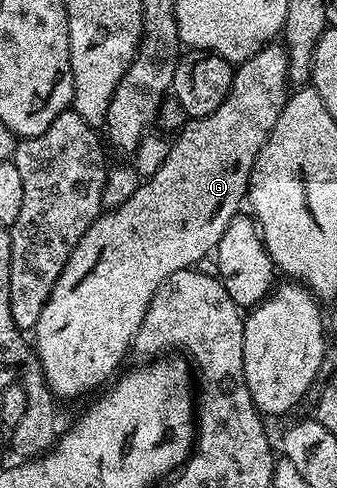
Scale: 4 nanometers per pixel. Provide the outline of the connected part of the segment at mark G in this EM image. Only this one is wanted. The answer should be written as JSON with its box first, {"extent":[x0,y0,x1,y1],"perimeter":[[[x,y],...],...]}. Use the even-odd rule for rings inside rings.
{"extent":[31,42,290,397],"perimeter":[[[270,42],[256,52],[250,60],[245,60],[241,64],[236,65],[233,81],[231,82],[231,90],[227,94],[227,98],[223,98],[219,110],[215,110],[206,116],[190,119],[181,128],[177,136],[179,137],[178,140],[176,137],[172,141],[169,156],[159,166],[154,176],[146,179],[144,182],[138,183],[135,194],[131,194],[131,198],[127,198],[127,202],[123,202],[118,208],[102,211],[97,221],[87,230],[87,234],[83,234],[83,238],[79,238],[75,250],[71,250],[71,258],[67,258],[67,266],[63,266],[63,274],[59,274],[59,278],[51,290],[49,301],[43,306],[43,314],[39,314],[39,322],[31,330],[31,336],[37,339],[37,348],[35,344],[35,357],[38,363],[41,364],[46,385],[54,397],[81,396],[84,392],[91,391],[92,388],[98,387],[97,389],[100,389],[118,371],[116,368],[124,362],[125,355],[130,355],[133,339],[137,337],[137,332],[141,329],[143,318],[147,314],[147,306],[151,302],[153,295],[159,290],[161,283],[167,278],[171,278],[171,274],[175,274],[179,270],[194,267],[203,257],[210,255],[216,249],[219,238],[223,238],[223,232],[227,230],[231,218],[238,216],[242,211],[243,205],[246,203],[247,193],[249,191],[249,179],[253,173],[253,167],[263,150],[263,146],[269,140],[269,135],[275,126],[275,122],[279,122],[279,114],[283,110],[290,91],[289,53],[280,43]]]}

